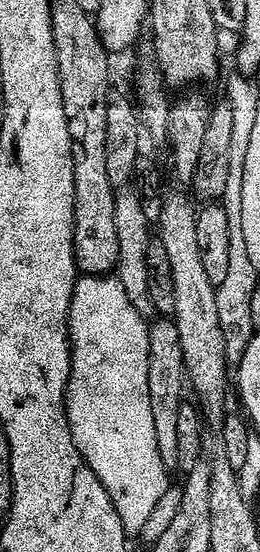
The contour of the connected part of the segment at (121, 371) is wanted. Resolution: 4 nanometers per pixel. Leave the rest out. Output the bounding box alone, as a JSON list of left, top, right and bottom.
[65,276,170,535]

